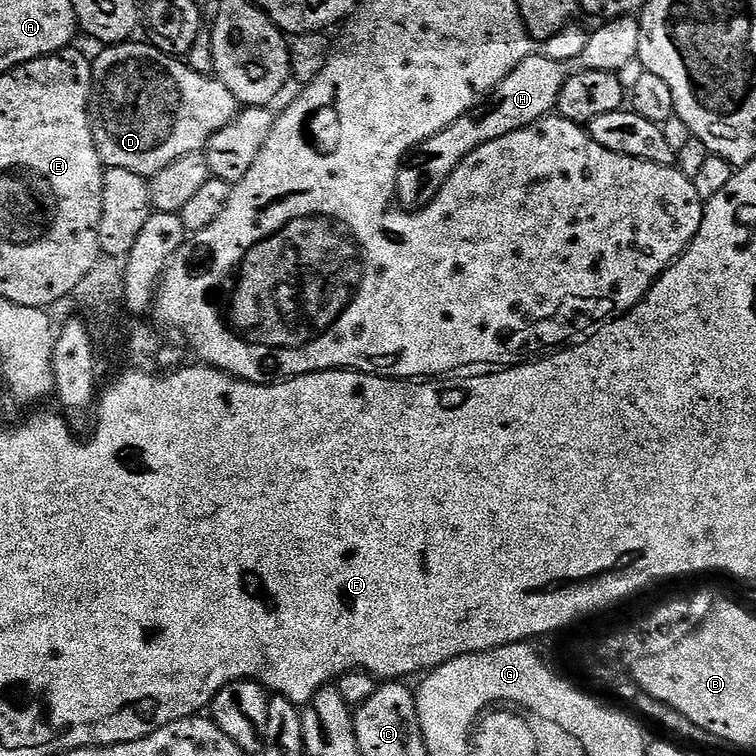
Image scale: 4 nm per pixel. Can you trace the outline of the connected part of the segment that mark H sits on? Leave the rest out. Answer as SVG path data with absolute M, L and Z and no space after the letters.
M543 54L527 56L476 107L466 114L457 116L438 134L426 137L421 144L417 144L404 157L396 175L396 198L401 208L407 208L409 212L419 212L438 195L442 185L453 179L455 168L474 150L498 138L506 138L506 134L514 134L526 126L541 123L547 117L544 115L555 109L562 94L562 86L570 75L568 67L565 61L555 60Z

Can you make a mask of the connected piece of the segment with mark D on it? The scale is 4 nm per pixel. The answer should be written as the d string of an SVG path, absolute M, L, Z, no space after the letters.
M151 42L136 43L105 47L104 53L92 60L90 115L94 142L105 169L121 168L151 178L178 158L205 151L212 136L235 119L242 105L217 78L198 74L183 59L168 56Z

